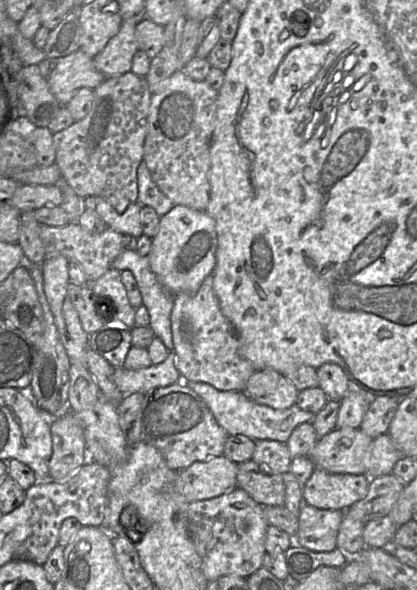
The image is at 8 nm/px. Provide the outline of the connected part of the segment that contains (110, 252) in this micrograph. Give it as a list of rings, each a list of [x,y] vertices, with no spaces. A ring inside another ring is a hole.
[[[69,223],[63,227],[42,225],[40,230],[46,257],[62,255],[69,261],[78,263],[86,274],[89,283],[99,279],[112,267],[113,261],[124,250],[123,235],[109,227],[102,233],[93,234],[78,223]]]

